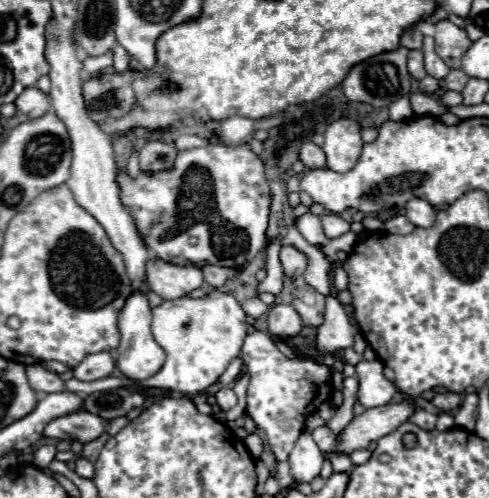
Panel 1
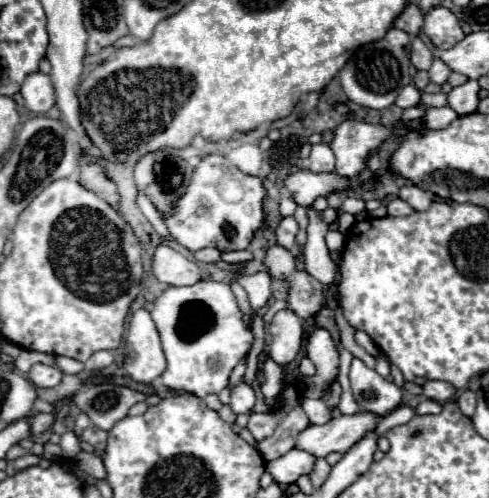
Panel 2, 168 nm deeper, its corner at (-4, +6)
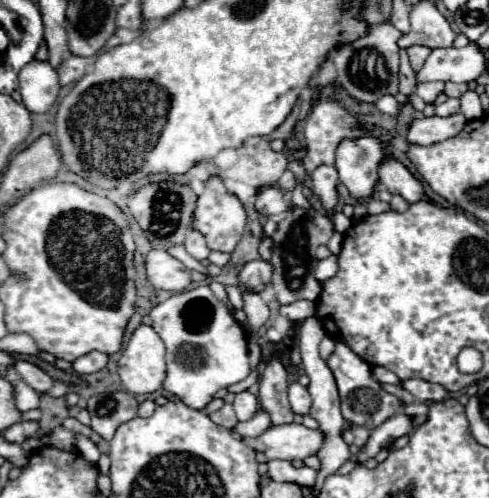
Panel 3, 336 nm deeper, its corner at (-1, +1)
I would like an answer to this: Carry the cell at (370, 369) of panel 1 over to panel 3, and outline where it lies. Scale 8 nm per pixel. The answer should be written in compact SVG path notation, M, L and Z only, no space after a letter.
M336 342L336 350L326 360L330 370L334 372L340 400L342 400L342 416L348 424L362 424L366 428L376 428L390 416L402 412L402 404L394 394L388 394L382 390L382 386L372 378L370 364L364 362L356 352L352 352L344 342Z

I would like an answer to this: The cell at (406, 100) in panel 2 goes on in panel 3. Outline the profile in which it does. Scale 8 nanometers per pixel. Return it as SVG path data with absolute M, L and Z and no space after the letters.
M382 96L378 102L376 102L376 108L384 114L390 114L390 116L398 116L402 106L398 104L398 100L394 96Z

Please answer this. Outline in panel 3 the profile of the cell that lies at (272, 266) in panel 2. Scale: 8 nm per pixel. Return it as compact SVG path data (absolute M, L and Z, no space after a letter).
M252 260L242 268L238 280L244 286L244 290L260 292L264 286L272 282L272 264L266 260Z

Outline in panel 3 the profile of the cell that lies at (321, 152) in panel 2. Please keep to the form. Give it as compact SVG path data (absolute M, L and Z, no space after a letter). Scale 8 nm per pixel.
M322 164L310 176L312 176L312 184L314 184L312 192L322 200L324 208L328 212L332 212L334 206L336 206L336 202L338 202L338 194L336 194L338 172L336 172L336 168Z

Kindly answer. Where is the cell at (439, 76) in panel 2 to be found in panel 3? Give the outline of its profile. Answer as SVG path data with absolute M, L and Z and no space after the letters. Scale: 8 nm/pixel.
M422 82L418 88L416 88L416 94L424 100L424 102L434 102L436 96L444 90L444 84L442 82Z

